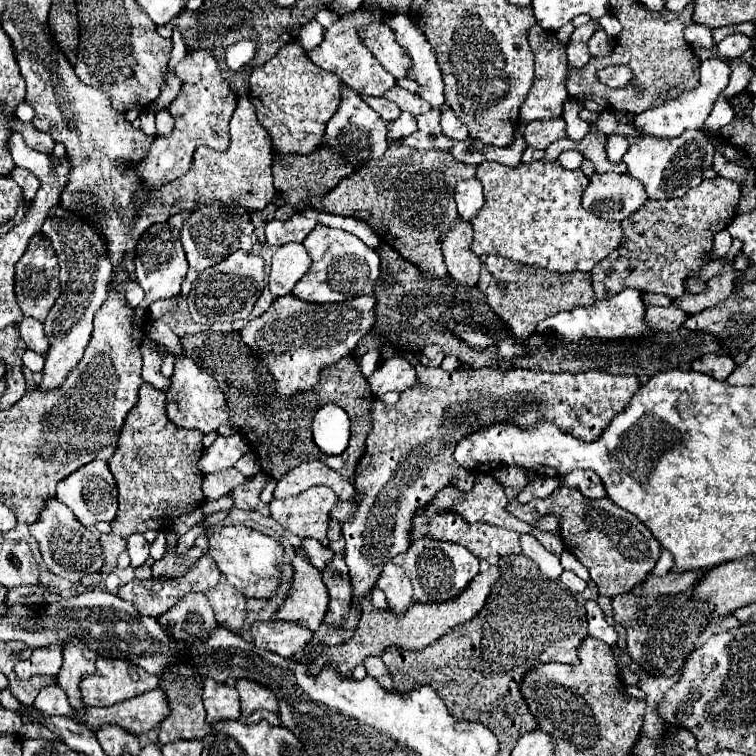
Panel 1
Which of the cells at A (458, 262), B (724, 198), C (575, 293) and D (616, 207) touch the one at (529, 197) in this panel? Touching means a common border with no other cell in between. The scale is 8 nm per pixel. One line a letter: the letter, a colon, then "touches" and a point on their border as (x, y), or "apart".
A: touches (471, 242)
B: touches (614, 248)
C: touches (535, 266)
D: touches (593, 213)

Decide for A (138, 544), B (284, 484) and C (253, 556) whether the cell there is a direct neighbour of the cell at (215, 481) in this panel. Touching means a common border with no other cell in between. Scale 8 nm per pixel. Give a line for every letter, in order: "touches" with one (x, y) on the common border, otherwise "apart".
A: apart
B: apart
C: apart

